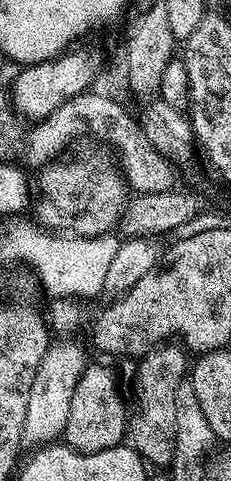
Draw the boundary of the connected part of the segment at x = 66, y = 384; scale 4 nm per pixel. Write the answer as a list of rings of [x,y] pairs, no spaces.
[[[59,338],[45,350],[41,366],[37,366],[37,378],[33,378],[33,390],[29,390],[29,406],[25,410],[23,444],[42,446],[58,441],[69,418],[69,406],[73,402],[73,390],[88,366],[88,349],[78,344],[75,338]]]

